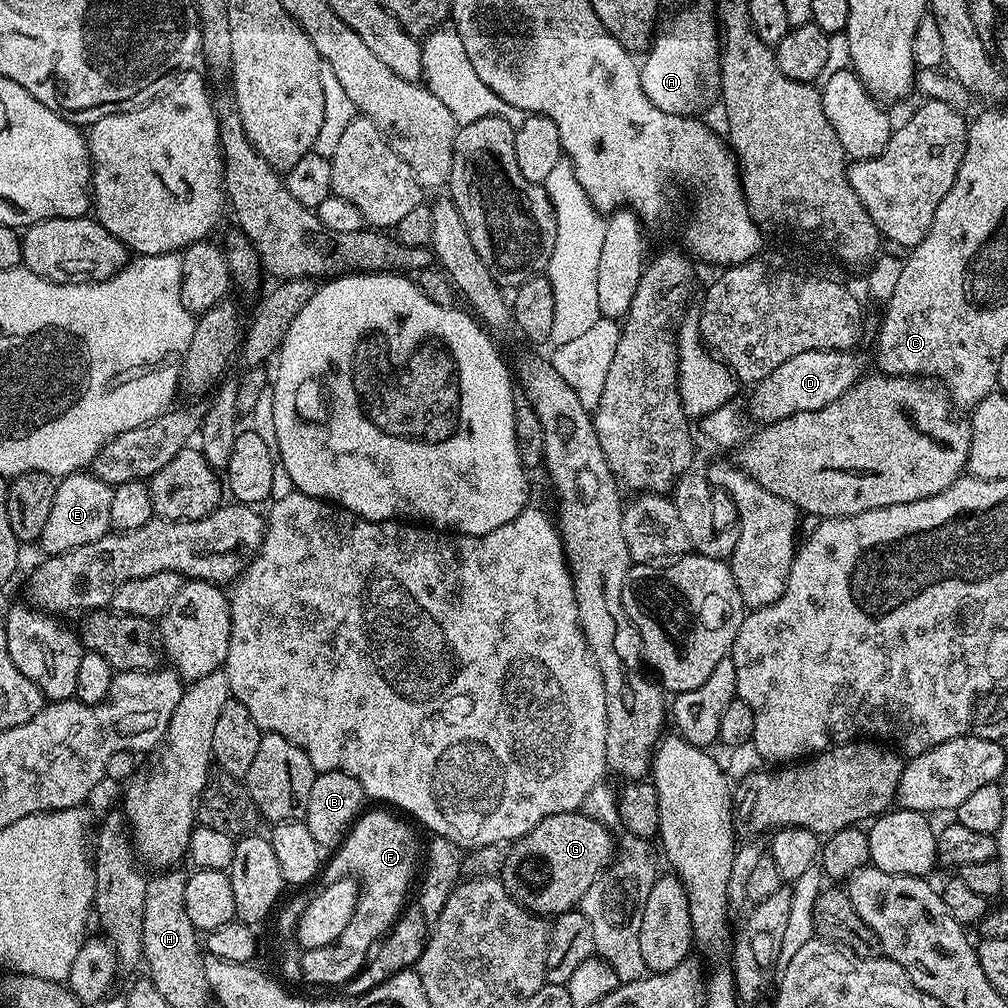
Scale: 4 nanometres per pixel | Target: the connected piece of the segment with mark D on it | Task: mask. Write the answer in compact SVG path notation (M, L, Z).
M827 348L794 354L790 362L778 366L774 374L770 374L751 389L753 408L764 422L771 422L830 406L830 402L842 398L842 394L851 390L865 375L864 360L858 353L856 350Z

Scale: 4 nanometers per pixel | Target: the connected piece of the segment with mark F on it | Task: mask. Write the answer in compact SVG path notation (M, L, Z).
M380 806L372 807L360 813L358 819L348 829L348 835L339 848L331 853L334 867L360 872L360 876L358 875L359 883L362 885L360 901L356 904L350 922L346 922L346 930L342 930L342 934L338 934L338 938L330 942L330 946L310 948L304 952L307 957L304 969L311 977L309 985L344 986L348 980L354 978L367 963L374 945L388 935L393 924L404 912L406 908L404 899L408 896L408 887L411 886L415 876L417 879L416 855L420 852L420 856L422 852L421 846L419 848L416 845L417 829L395 811L385 810Z

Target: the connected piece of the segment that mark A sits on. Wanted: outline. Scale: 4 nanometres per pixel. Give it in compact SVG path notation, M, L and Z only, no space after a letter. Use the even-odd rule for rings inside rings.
M711 7L688 8L678 13L668 33L655 37L647 53L648 61L643 61L640 81L642 90L646 90L646 98L650 98L658 110L666 110L666 114L695 113L699 104L706 103L715 92L717 95L721 51L722 40Z

